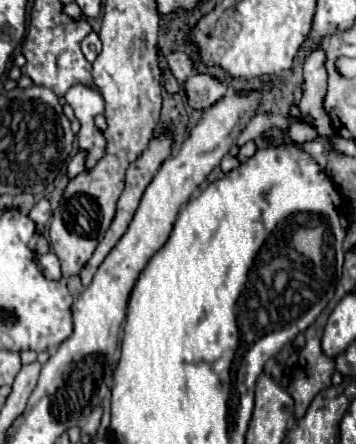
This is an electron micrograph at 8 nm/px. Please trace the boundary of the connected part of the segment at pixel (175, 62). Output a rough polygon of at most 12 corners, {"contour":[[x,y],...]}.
{"contour":[[182,52],[170,54],[170,66],[178,84],[194,74],[192,60]]}

